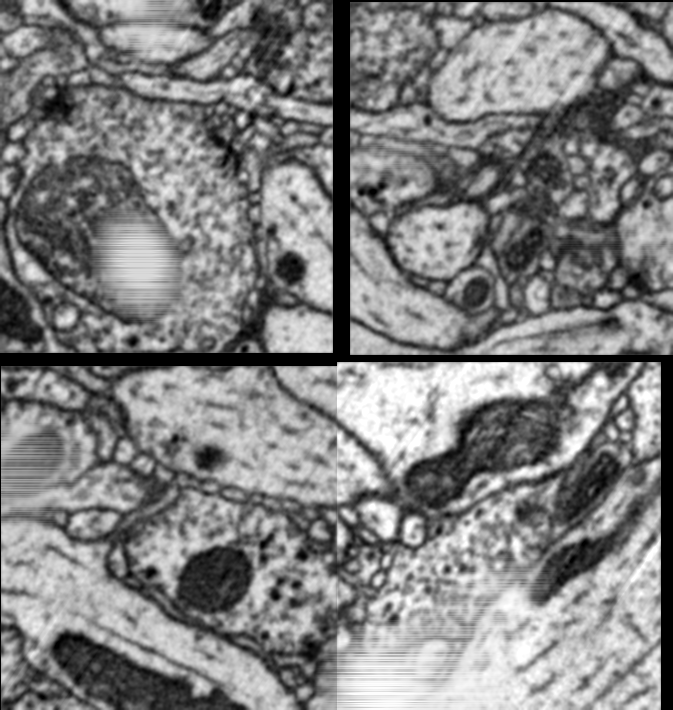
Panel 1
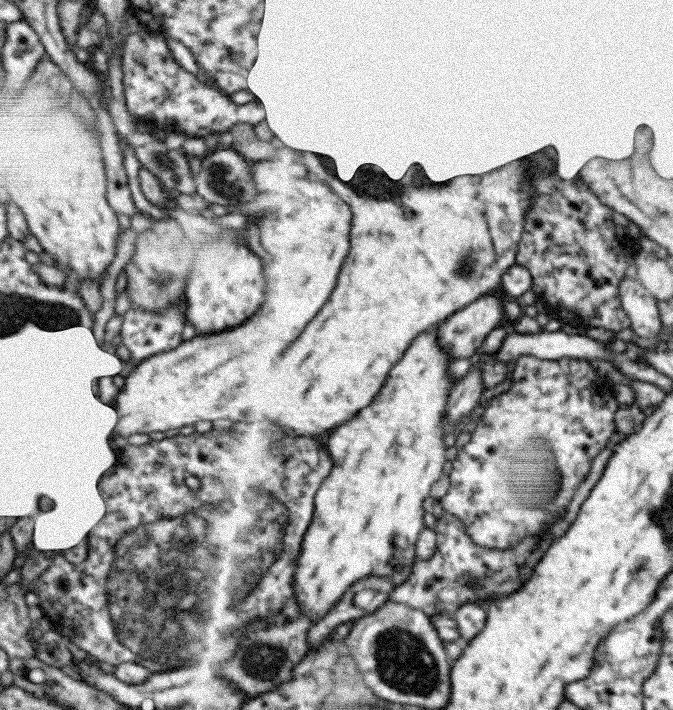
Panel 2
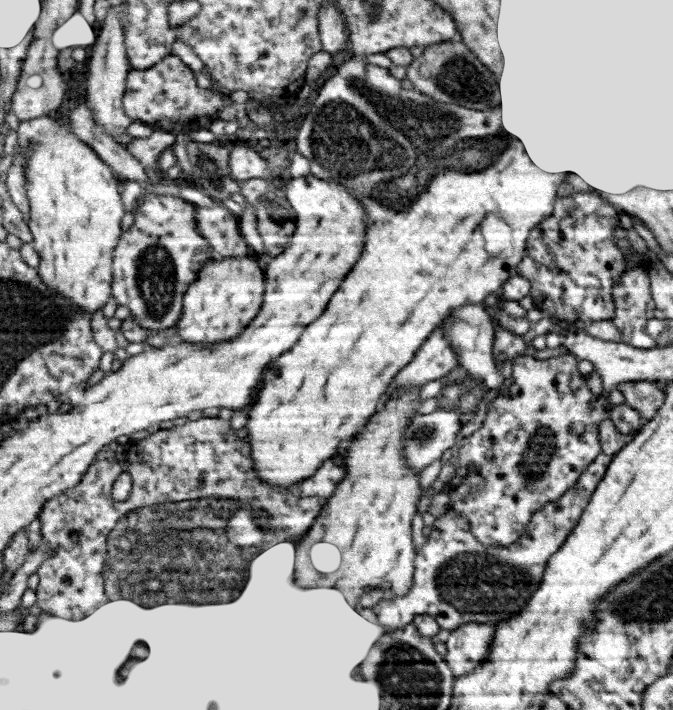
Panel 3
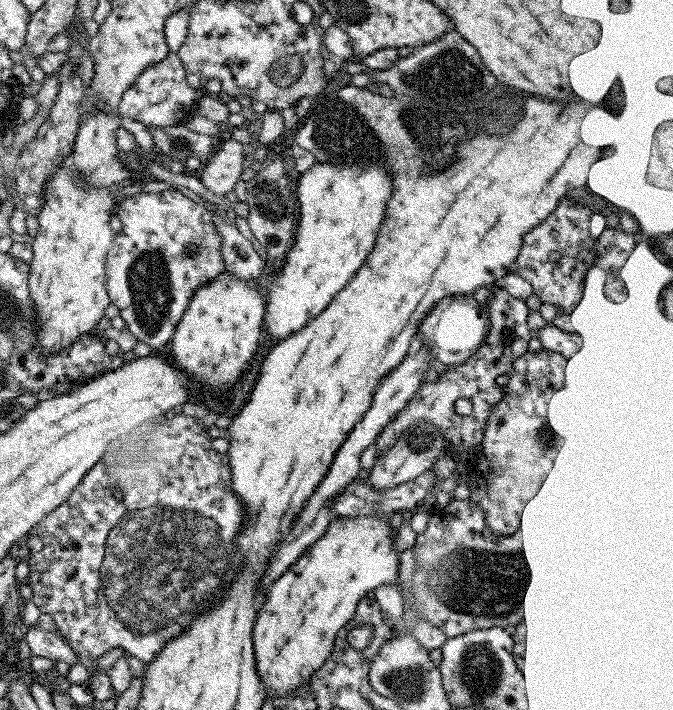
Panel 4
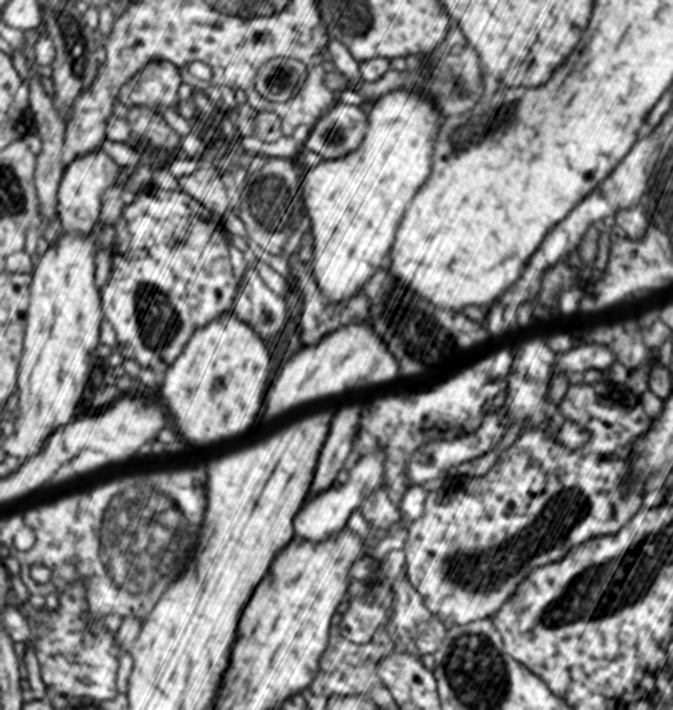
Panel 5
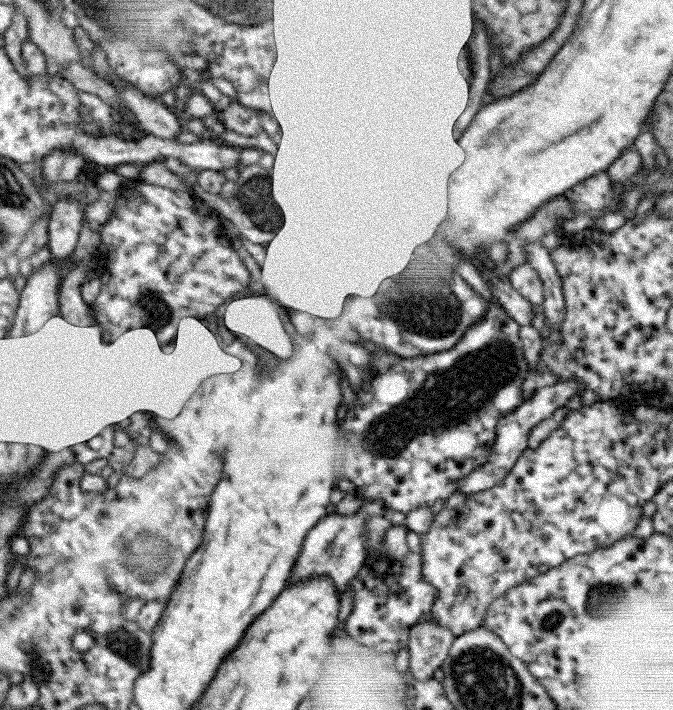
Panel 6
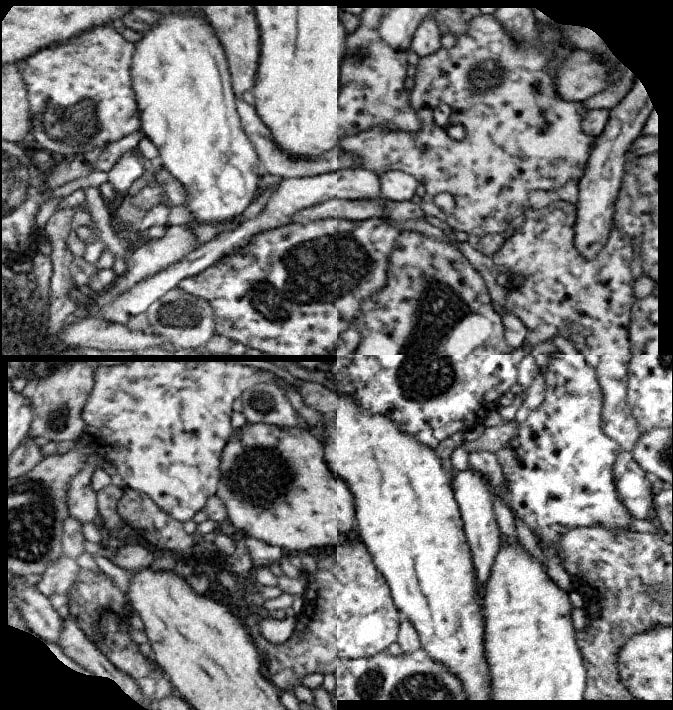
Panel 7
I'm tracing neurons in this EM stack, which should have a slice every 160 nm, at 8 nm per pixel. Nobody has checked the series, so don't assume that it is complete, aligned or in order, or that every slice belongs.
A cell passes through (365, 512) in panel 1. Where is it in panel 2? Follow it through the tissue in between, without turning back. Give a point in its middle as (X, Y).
(461, 333)

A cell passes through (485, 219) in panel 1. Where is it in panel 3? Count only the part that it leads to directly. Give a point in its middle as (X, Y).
(224, 303)

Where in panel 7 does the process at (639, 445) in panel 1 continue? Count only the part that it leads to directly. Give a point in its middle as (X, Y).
(82, 93)

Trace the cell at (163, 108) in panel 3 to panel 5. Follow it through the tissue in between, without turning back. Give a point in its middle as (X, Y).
(157, 87)

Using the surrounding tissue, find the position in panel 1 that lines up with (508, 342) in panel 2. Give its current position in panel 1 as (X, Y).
(345, 531)

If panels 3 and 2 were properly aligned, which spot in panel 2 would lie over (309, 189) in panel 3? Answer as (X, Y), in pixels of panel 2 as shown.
(309, 180)

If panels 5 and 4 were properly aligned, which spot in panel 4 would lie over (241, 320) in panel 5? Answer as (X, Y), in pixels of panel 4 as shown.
(237, 305)

